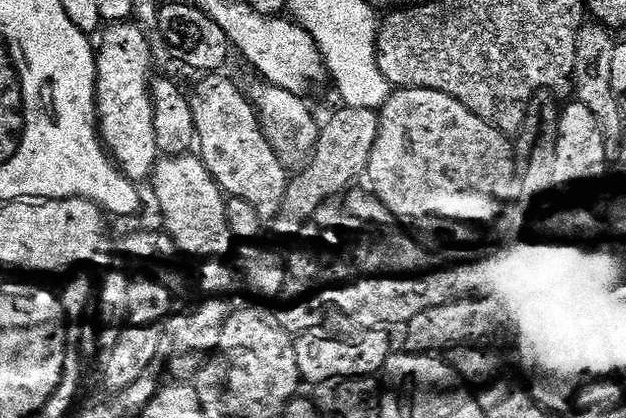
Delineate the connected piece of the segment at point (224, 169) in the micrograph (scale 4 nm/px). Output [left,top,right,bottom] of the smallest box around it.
[189,75,291,222]

